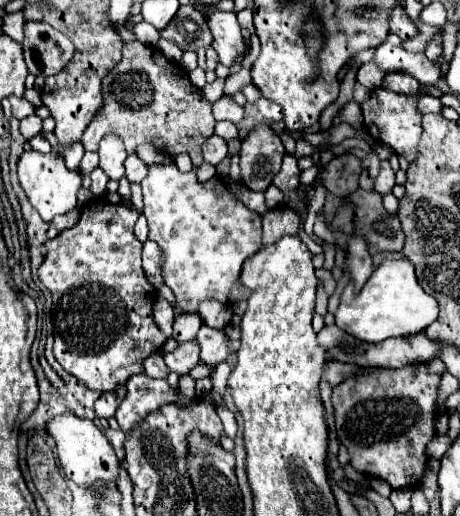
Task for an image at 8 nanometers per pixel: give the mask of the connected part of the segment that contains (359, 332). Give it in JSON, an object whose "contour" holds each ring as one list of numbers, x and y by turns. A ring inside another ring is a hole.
{"contour":[[383,259,359,293,353,291,351,281,347,283,341,293,341,303,335,311,335,323,339,329,351,333,361,341,381,343,389,337,423,331,437,319,437,313,437,299,421,289,415,277,413,263,409,263,407,259]]}

